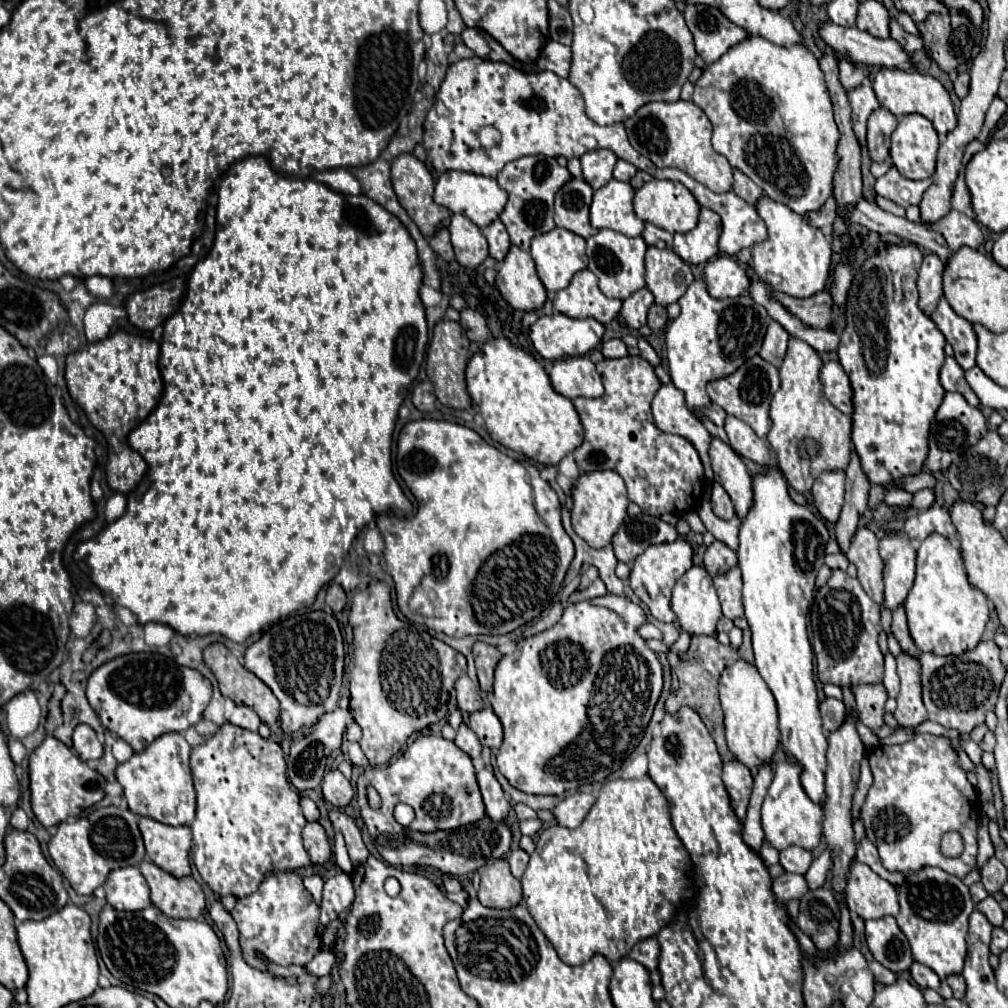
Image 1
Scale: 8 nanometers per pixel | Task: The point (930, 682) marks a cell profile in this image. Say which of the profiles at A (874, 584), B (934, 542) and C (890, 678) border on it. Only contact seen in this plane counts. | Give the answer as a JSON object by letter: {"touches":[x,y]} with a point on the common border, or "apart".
{"A":"apart","B":{"touches":[951,654]},"C":"apart"}

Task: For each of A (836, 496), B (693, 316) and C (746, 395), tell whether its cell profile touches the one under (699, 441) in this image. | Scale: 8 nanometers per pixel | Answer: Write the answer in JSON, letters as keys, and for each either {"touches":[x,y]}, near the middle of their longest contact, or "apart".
{"A":"apart","B":{"touches":[683,396]},"C":"apart"}

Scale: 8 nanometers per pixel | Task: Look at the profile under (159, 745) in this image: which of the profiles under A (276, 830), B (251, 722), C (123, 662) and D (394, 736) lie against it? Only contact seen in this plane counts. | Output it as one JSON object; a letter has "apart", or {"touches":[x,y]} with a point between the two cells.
{"A":{"touches":[193,785]},"B":"apart","C":{"touches":[157,737]},"D":"apart"}

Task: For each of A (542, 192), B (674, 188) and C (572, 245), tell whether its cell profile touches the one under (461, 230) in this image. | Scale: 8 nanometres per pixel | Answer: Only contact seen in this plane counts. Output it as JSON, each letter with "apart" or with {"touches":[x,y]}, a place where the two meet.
{"A":"apart","B":"apart","C":"apart"}

